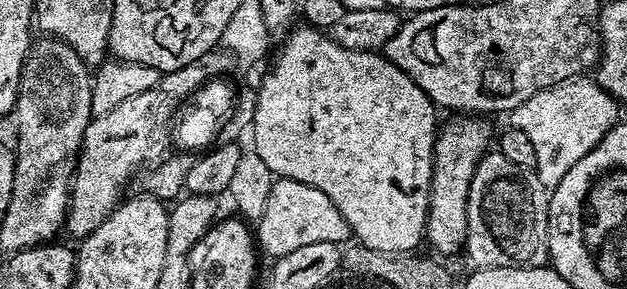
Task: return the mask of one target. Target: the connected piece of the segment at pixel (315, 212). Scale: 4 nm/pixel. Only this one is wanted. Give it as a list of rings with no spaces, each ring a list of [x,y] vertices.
[[[281,177],[275,178],[272,193],[268,193],[268,206],[264,209],[264,217],[256,221],[257,246],[261,250],[263,247],[271,257],[292,253],[292,249],[301,249],[303,245],[316,245],[320,241],[342,245],[351,235],[348,221],[344,221],[340,209],[336,209],[336,205],[332,205],[332,201],[324,193],[320,193],[320,189]]]

